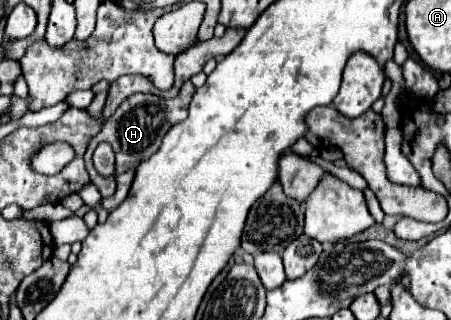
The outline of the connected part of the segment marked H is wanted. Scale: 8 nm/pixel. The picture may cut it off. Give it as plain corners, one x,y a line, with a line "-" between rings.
188,80
188,82
182,84
180,94
178,94
176,98
164,100
164,98
160,98
160,96
156,96
156,94
132,94
132,96
128,96
128,98
116,108
116,112
104,122
102,130
98,132
98,136
94,136
94,138
90,140
90,146
88,146
86,156
84,156
84,160
86,160
86,170
88,170
88,174
90,174
90,180
92,180
92,182
96,184
96,188
100,190
102,198
108,198
108,196
114,194
114,190
116,190
116,180
114,180
112,176
110,176
110,178
104,178
104,176
100,176
100,174
96,172
96,168
94,168
94,164
92,164
92,152
96,150
96,146
98,146
100,142
108,142
108,144
114,148
114,152
116,152
116,172
118,172
118,174
122,174
122,172
126,172
126,170
130,170
130,168
136,168
142,160
150,158
150,156
160,148
164,134
166,134
174,124
186,120
186,116
188,116
188,104
190,104
190,100
192,100
192,96
194,96
194,90
196,90
196,88
194,88
192,82

